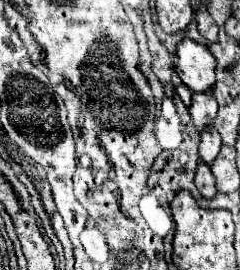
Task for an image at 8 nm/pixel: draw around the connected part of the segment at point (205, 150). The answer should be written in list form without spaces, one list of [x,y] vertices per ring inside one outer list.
[[[205,126],[201,132],[201,144],[199,144],[199,156],[203,162],[213,164],[221,148],[221,136],[213,126]]]

